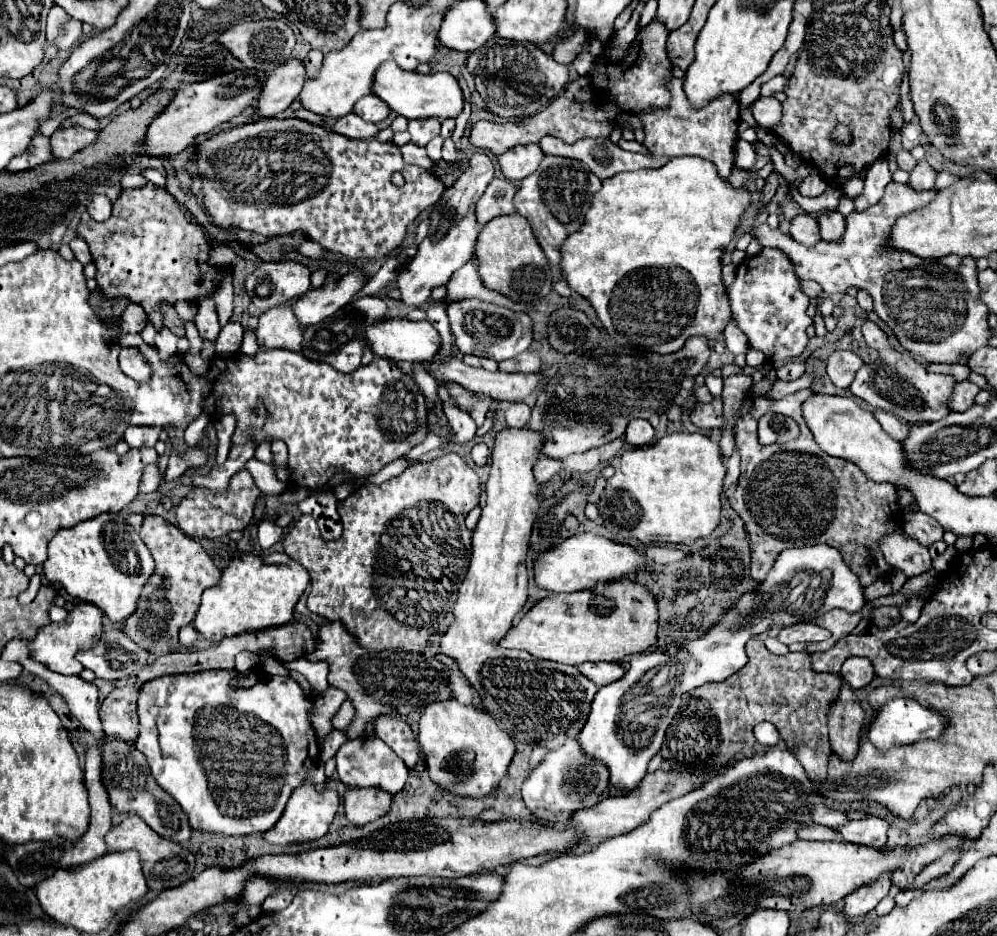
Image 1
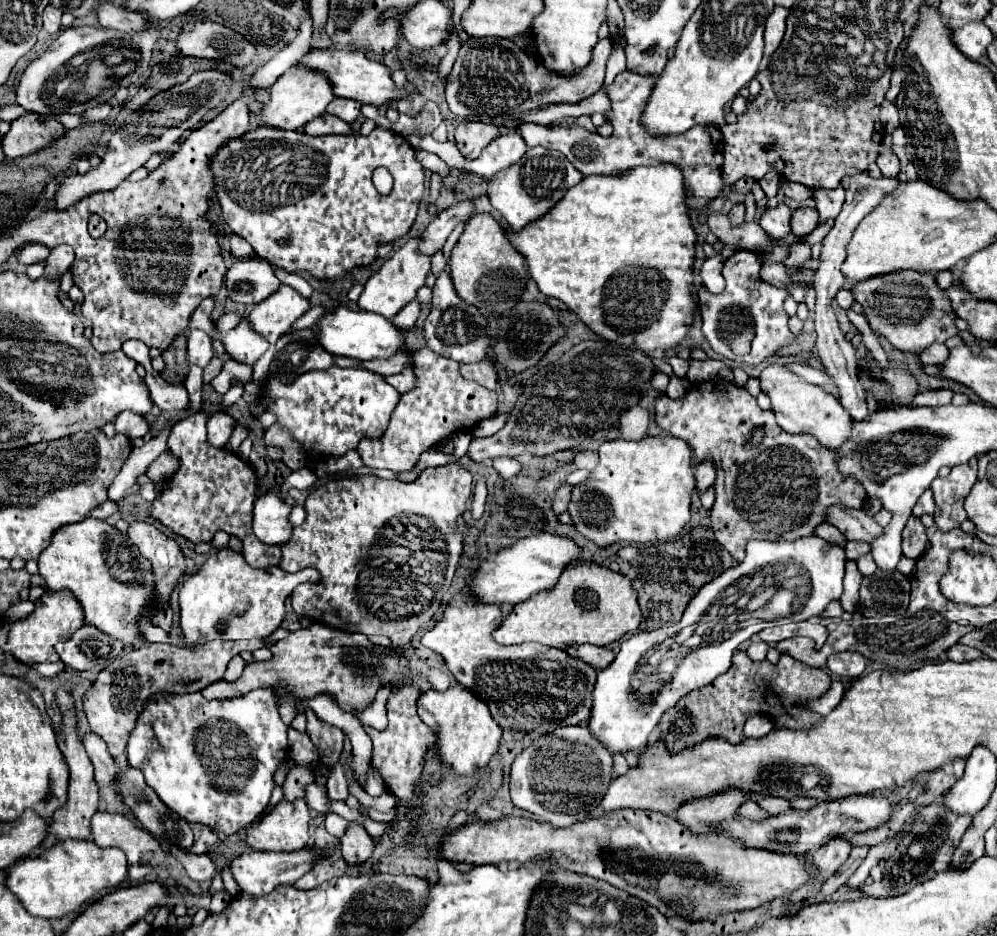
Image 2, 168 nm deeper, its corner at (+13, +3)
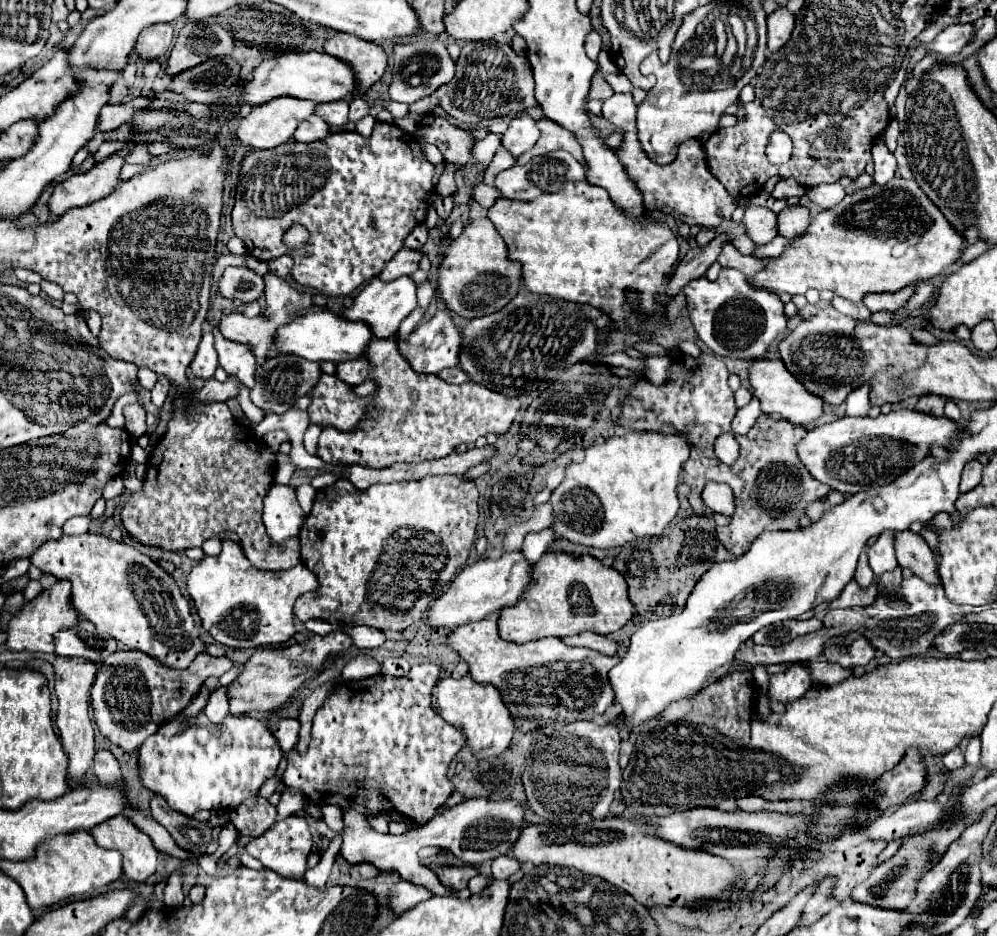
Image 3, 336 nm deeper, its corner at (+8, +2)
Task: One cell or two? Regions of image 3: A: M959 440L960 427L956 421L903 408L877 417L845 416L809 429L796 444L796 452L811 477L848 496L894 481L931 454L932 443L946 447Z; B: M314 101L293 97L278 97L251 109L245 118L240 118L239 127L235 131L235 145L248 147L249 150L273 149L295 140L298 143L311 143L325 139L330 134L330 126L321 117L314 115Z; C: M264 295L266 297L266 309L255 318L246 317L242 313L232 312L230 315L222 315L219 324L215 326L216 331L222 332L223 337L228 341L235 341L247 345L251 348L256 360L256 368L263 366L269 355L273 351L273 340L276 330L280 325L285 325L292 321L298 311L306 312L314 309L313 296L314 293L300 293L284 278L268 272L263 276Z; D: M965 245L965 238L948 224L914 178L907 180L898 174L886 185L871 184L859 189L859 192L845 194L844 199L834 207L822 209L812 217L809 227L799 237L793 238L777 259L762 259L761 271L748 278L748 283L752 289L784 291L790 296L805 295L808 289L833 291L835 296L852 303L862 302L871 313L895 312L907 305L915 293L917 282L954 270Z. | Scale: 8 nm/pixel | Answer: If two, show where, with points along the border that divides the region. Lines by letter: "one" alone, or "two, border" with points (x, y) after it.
A: one
B: two, border (313, 114), (302, 119), (296, 125), (292, 133), (292, 139)
C: one
D: two, border (916, 282), (910, 282), (895, 292), (868, 293), (862, 301)

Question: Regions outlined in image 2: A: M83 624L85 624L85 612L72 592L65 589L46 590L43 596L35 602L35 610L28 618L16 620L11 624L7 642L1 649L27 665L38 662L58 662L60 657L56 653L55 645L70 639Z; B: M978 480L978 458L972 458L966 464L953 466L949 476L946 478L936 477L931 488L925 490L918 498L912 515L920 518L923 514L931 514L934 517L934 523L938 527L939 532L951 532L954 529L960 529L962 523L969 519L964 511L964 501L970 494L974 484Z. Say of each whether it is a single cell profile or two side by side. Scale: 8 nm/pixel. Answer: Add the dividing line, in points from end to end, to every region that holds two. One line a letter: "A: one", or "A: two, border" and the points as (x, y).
A: one
B: two, border (931, 488), (935, 504), (934, 514)

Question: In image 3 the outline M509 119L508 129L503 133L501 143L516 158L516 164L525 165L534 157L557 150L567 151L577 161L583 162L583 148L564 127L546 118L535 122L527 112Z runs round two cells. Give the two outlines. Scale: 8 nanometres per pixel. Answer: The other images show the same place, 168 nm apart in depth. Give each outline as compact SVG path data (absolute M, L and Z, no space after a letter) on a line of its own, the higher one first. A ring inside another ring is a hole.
M527 112L509 119L508 129L503 133L501 143L516 158L534 147L540 132L535 119Z
M546 118L539 119L536 124L540 132L539 139L532 149L516 157L516 164L525 165L534 157L547 155L557 150L567 151L577 161L583 162L583 148L567 129Z

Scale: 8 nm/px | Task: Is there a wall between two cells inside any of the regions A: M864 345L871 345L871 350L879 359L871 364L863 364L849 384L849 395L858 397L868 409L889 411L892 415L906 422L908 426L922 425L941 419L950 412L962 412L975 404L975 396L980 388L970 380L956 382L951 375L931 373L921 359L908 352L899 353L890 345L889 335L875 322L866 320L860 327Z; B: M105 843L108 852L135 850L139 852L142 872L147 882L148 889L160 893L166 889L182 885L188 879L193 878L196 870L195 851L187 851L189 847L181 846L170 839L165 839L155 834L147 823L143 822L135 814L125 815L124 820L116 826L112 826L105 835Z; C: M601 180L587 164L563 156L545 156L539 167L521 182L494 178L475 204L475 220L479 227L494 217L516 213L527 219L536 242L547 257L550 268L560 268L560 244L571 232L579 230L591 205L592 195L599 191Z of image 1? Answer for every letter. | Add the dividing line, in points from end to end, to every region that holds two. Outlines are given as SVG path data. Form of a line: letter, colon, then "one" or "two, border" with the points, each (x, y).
A: two, border (956, 382), (946, 400), (946, 405), (950, 411)
B: one
C: two, border (515, 183), (512, 201), (516, 212)

